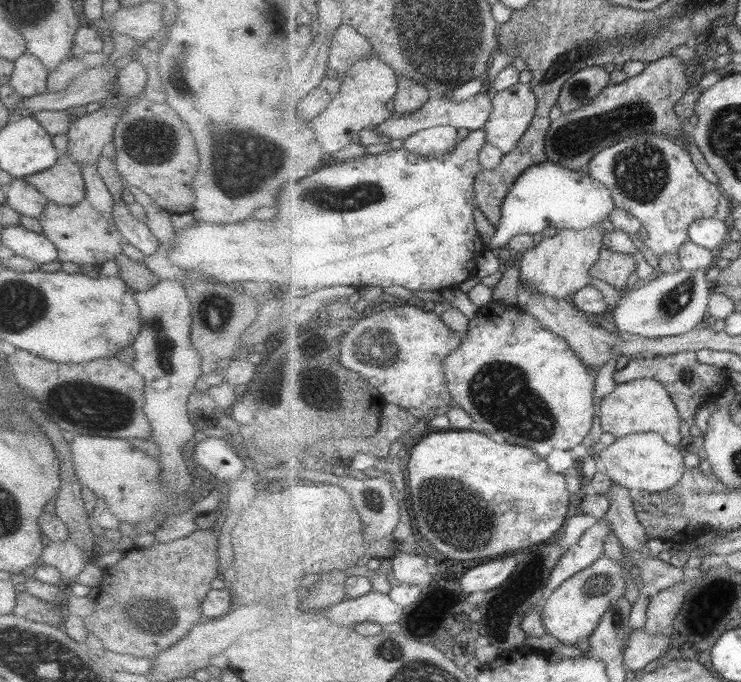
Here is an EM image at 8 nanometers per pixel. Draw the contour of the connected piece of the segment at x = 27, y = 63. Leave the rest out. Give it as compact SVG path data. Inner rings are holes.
M25 53L15 61L10 85L23 98L39 96L47 92L49 73L42 62Z

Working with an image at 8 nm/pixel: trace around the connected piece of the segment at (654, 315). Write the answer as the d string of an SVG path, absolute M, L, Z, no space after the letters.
M700 268L666 273L637 290L628 289L613 309L618 332L626 337L640 335L648 338L680 336L693 332L707 321L712 287L708 283L708 268Z

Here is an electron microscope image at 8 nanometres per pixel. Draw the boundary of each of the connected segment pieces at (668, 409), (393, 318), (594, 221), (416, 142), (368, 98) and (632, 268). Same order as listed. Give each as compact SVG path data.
M641 378L632 382L618 384L615 391L606 395L600 400L600 418L602 429L605 432L615 435L618 439L634 433L655 432L667 438L672 446L685 446L688 449L693 447L684 431L681 430L682 418L680 409L675 403L675 398L666 387L654 378Z
M398 303L385 305L380 312L373 313L370 317L364 316L354 322L348 333L344 335L342 349L342 362L348 369L360 372L366 377L374 388L378 388L387 402L398 404L402 408L442 408L454 402L448 386L448 368L444 366L444 359L448 358L454 350L464 344L464 337L448 328L440 316L440 309L426 312L422 305Z
M551 159L524 172L510 191L504 203L504 217L500 221L500 228L490 241L490 249L503 255L514 236L522 234L540 237L550 226L555 226L558 231L602 226L604 220L611 220L612 214L618 208L614 192L608 186L590 175L584 176L578 170L572 171L556 164Z
M436 126L416 132L406 141L405 148L419 156L444 156L454 152L461 140L456 126Z
M378 54L359 61L346 80L342 81L340 92L334 96L328 110L310 122L316 129L318 140L322 143L325 152L339 153L351 145L354 139L359 139L364 129L390 120L394 112L388 110L388 104L398 95L399 80L392 66L380 59Z
M604 247L600 260L592 268L592 276L608 282L617 289L626 289L626 282L639 269L636 257Z

